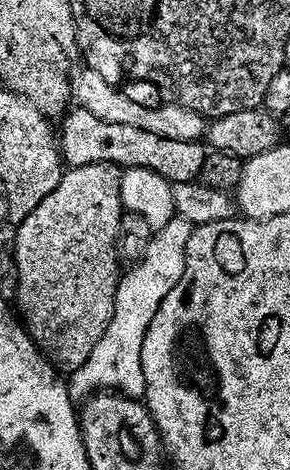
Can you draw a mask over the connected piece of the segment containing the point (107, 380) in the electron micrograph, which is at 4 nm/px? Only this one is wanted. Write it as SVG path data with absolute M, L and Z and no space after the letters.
M174 216L167 228L156 231L151 241L144 247L145 259L126 273L117 285L115 312L103 340L95 344L91 360L83 364L68 379L69 395L75 400L88 400L102 392L116 392L127 398L138 400L145 397L145 377L143 376L143 340L155 318L155 312L167 296L183 280L185 253L195 227L187 220Z

